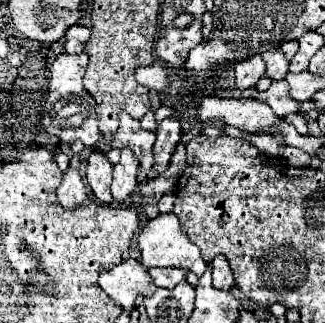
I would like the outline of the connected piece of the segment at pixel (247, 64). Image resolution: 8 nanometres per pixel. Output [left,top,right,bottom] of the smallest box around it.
[235,54,265,90]

